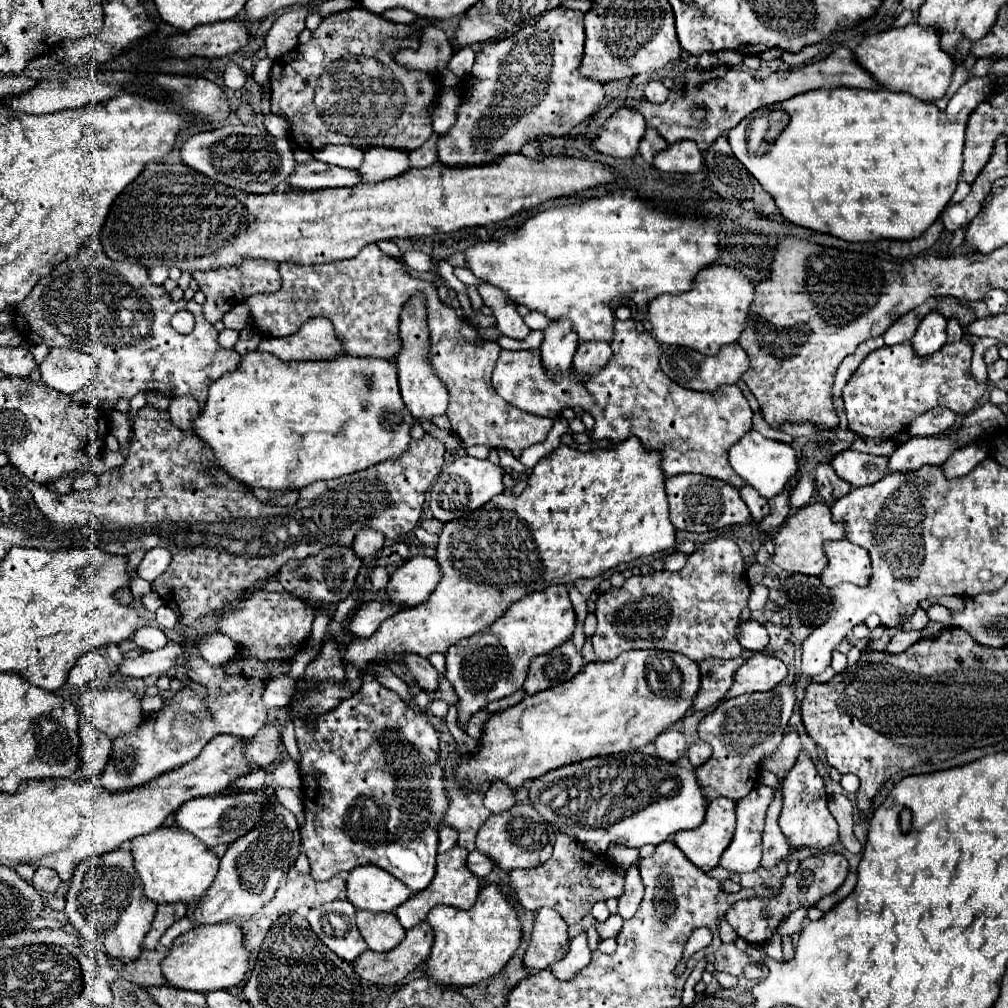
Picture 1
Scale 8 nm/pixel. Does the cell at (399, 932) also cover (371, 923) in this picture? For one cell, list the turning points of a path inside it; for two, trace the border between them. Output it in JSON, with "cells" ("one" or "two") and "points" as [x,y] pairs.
{"cells":"one","points":[[385,927]]}

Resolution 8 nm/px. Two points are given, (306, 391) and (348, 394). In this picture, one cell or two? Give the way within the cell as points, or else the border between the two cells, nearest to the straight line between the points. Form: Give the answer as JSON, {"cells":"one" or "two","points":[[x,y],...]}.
{"cells":"one","points":[[327,390]]}

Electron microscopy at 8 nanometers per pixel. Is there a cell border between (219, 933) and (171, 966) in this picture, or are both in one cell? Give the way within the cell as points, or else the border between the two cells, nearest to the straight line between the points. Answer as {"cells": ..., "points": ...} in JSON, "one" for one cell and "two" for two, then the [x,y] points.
{"cells":"one","points":[[195,950]]}

